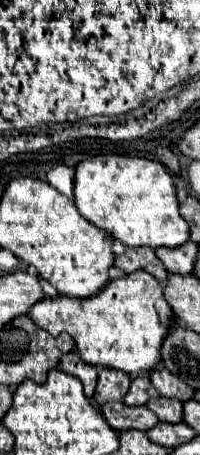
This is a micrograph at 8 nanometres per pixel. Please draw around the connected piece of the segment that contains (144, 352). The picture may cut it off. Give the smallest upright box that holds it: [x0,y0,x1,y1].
[29,272,177,376]

